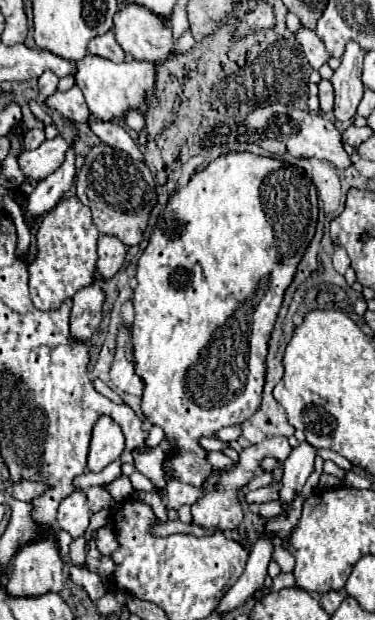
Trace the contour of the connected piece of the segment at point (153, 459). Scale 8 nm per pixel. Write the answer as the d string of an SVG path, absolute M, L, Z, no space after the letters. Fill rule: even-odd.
M167 436L163 438L163 442L153 448L151 452L137 452L133 450L135 456L135 468L145 474L155 486L165 488L165 478L163 478L163 462L165 456L169 456L169 448L173 448L173 440L169 440Z

